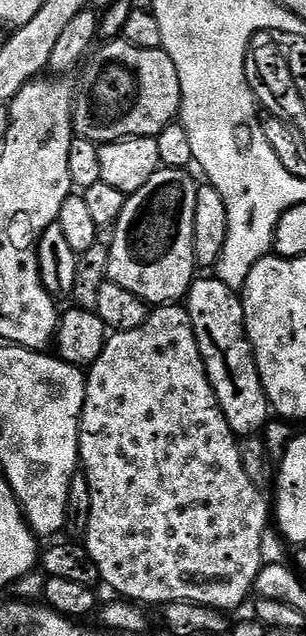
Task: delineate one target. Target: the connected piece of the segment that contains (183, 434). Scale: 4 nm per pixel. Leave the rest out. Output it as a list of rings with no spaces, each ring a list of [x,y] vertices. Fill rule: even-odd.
[[[170,304],[168,306],[156,307],[156,309],[150,313],[148,320],[143,324],[139,324],[139,328],[133,328],[131,332],[119,330],[108,335],[99,360],[95,360],[95,364],[88,367],[87,370],[87,377],[85,379],[85,403],[83,404],[83,412],[81,413],[81,434],[77,437],[77,445],[79,447],[79,466],[85,473],[87,484],[90,485],[90,519],[87,520],[83,545],[85,551],[88,552],[91,556],[91,560],[95,564],[98,579],[100,579],[102,583],[105,581],[106,584],[117,593],[114,595],[120,596],[122,599],[128,600],[133,604],[145,604],[141,602],[157,602],[156,604],[164,604],[166,602],[194,602],[195,604],[210,606],[222,612],[230,612],[229,610],[235,609],[236,606],[243,605],[244,602],[248,600],[249,594],[251,598],[251,595],[254,593],[253,581],[256,580],[257,574],[263,565],[260,556],[260,540],[262,540],[263,534],[271,522],[271,506],[270,503],[269,506],[265,503],[264,496],[257,491],[260,490],[258,483],[251,481],[247,476],[247,472],[243,472],[243,460],[241,459],[238,435],[234,434],[233,429],[229,427],[227,420],[223,416],[223,412],[219,408],[217,397],[211,388],[209,377],[205,371],[203,356],[199,352],[199,344],[197,343],[197,337],[193,331],[191,316],[184,305]]]

